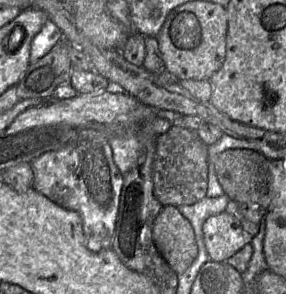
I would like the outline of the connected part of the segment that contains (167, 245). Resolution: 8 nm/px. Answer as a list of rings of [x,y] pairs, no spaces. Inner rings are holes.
[[[165,205],[152,227],[154,244],[168,265],[183,273],[194,261],[198,249],[191,223],[174,205]]]

